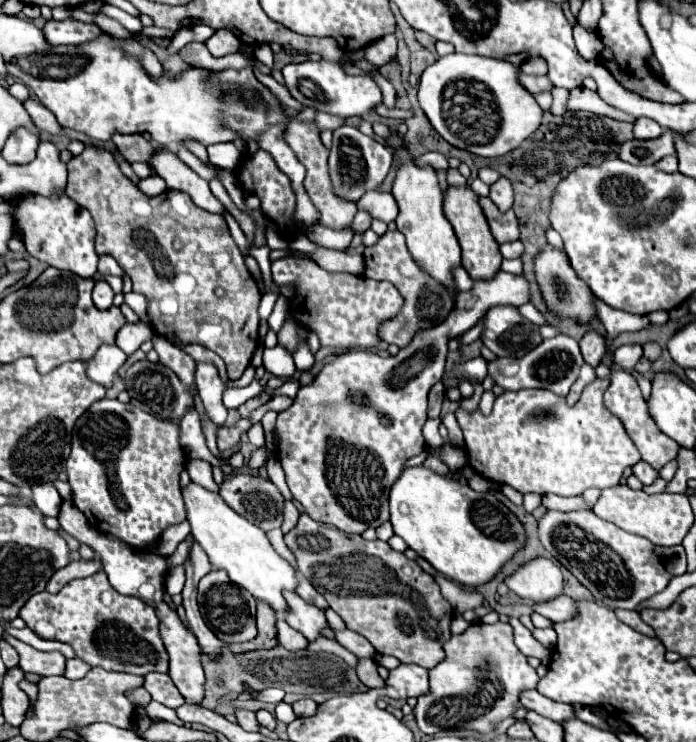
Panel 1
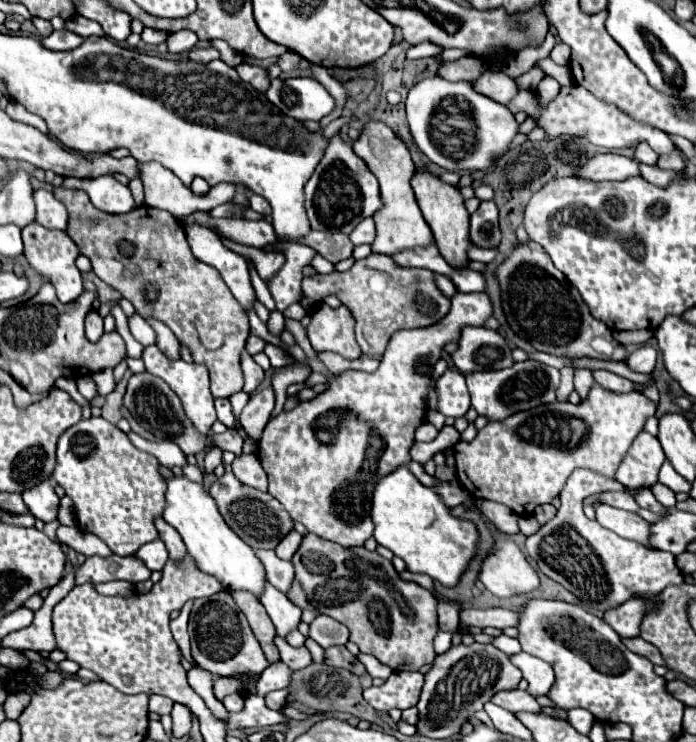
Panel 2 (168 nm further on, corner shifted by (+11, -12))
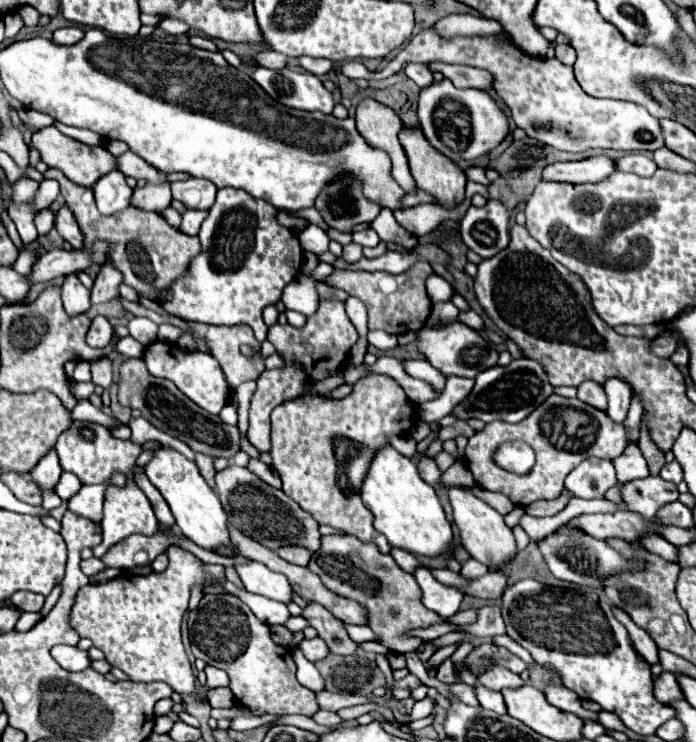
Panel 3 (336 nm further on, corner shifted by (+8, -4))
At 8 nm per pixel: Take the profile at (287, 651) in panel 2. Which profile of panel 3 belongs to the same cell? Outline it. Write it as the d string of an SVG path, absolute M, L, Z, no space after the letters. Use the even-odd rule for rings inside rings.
M316 636L316 638L312 638L312 640L302 640L300 650L304 652L304 656L306 656L310 662L324 660L324 658L330 654L330 650L328 650L326 642L324 642L322 638L318 638L318 636Z

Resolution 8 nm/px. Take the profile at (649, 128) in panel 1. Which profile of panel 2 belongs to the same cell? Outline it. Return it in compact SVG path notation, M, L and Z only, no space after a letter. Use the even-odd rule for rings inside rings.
M645 142L637 144L637 148L635 148L635 160L637 160L637 162L653 166L653 164L657 162L657 158L659 158L659 156L649 148L649 144L645 144Z

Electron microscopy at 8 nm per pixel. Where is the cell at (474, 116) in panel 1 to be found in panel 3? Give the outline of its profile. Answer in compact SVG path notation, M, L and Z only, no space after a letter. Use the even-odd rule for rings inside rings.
M448 80L434 82L420 92L420 128L426 140L450 160L476 160L492 152L508 136L508 118L484 90L460 90Z

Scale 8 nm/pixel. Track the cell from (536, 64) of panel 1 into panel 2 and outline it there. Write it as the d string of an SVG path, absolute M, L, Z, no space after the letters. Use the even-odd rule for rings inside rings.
M549 57L538 60L536 65L548 76L555 78L561 86L570 85L574 82L570 68L557 65Z

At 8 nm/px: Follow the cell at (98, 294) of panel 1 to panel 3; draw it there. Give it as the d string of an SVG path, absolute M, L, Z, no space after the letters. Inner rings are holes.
M96 316L92 320L92 326L90 326L88 336L86 336L88 346L92 346L92 348L106 348L110 340L112 340L112 326L110 326L110 322L104 316Z

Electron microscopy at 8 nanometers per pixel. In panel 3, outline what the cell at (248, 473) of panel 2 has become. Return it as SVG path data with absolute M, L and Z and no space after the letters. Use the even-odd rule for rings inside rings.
M252 458L250 460L250 466L248 466L258 478L262 478L266 484L270 484L270 486L274 486L274 488L282 488L282 482L280 482L280 476L278 476L278 472L274 470L274 468L270 468L270 466L266 466L262 460L256 460L256 458Z

